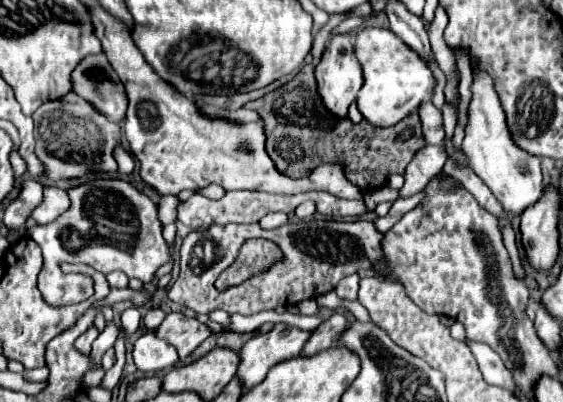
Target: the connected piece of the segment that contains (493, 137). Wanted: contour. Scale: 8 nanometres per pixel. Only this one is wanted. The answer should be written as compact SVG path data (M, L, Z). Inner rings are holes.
M485 73L473 77L471 91L473 99L469 103L469 123L465 127L463 153L469 159L469 167L477 173L477 177L481 177L481 181L491 189L491 193L503 205L503 211L511 215L521 215L543 195L541 165L539 165L541 159L537 159L535 155L525 155L525 151L521 151L509 139L505 113L491 85L491 79Z

